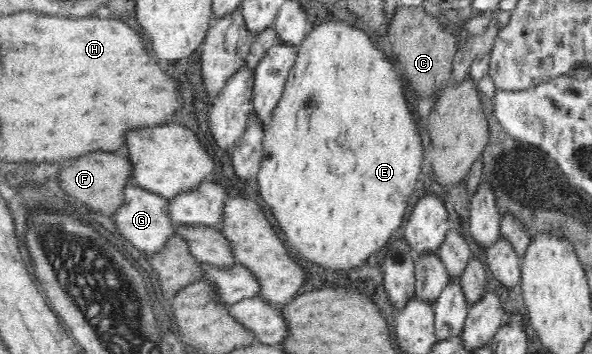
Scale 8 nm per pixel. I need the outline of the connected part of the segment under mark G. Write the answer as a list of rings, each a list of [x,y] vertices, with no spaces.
[[[126,184],[125,188],[121,188],[123,200],[117,206],[117,210],[111,214],[113,222],[115,222],[115,230],[129,242],[133,244],[133,248],[141,250],[147,254],[155,253],[159,248],[165,246],[167,238],[171,238],[173,234],[173,223],[167,215],[167,199],[160,197],[155,193],[151,193],[137,185]]]

